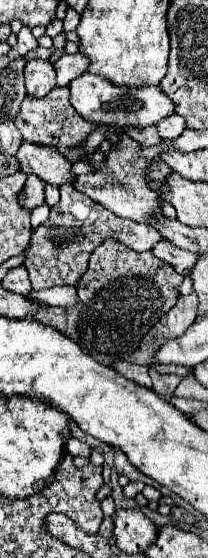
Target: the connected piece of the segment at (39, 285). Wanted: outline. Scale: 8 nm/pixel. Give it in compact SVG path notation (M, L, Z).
M61 186L59 190L61 190L59 204L51 208L47 222L33 228L31 242L25 250L23 266L29 272L33 290L45 290L45 288L63 286L63 284L71 284L71 286L77 284L77 280L87 270L87 260L91 252L107 238L113 238L137 252L151 250L151 246L161 238L161 234L157 230L151 230L151 226L143 226L139 222L131 222L127 218L115 216L111 210L93 202L89 196L75 190L73 186Z

